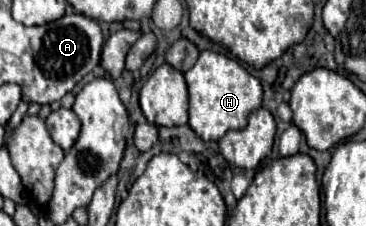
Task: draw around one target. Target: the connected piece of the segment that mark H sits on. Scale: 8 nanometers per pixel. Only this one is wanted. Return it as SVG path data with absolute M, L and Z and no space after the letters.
M201 51L197 63L185 73L189 89L189 127L203 141L219 141L227 131L239 131L253 109L261 107L263 89L235 59L223 53Z

